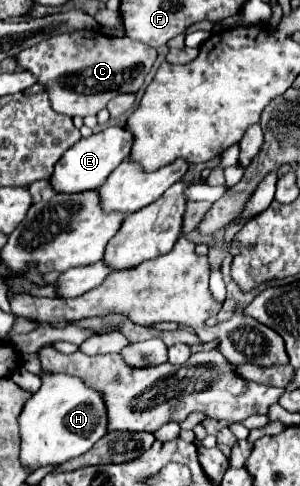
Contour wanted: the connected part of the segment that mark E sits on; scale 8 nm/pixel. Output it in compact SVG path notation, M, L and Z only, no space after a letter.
M108 127L100 133L94 133L86 139L80 139L76 145L72 145L62 159L56 163L56 169L52 173L52 187L58 193L72 193L72 191L88 191L100 187L106 177L130 155L132 149L132 135L122 127Z

